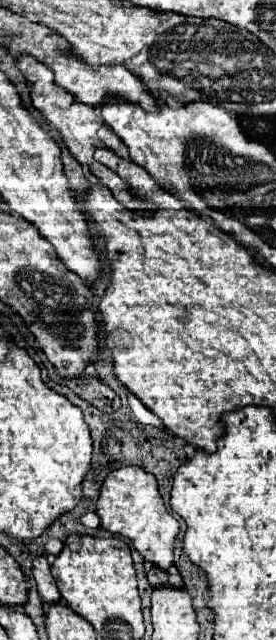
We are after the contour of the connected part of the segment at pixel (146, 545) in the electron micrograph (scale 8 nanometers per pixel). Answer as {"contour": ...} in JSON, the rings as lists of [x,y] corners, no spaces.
{"contour":[[[139,466],[113,470],[103,482],[101,496],[97,500],[97,514],[101,518],[101,526],[113,534],[129,538],[145,562],[159,566],[161,570],[169,570],[173,566],[173,540],[179,532],[179,522],[165,508],[153,474],[147,474]]]}

